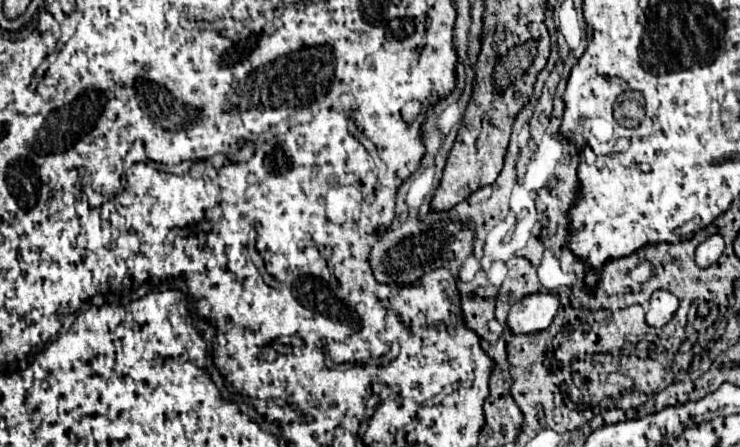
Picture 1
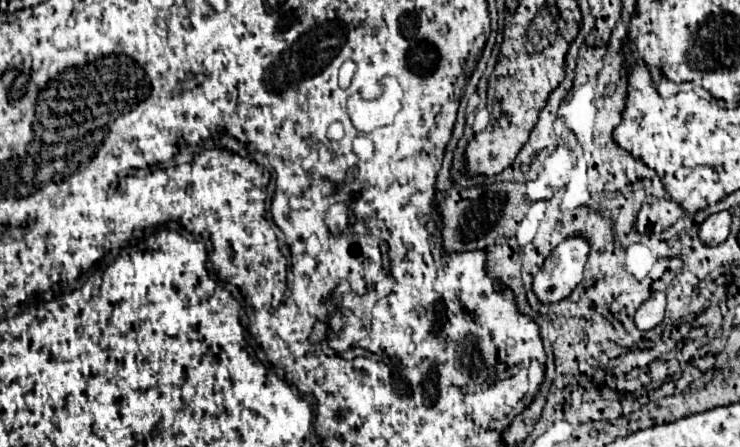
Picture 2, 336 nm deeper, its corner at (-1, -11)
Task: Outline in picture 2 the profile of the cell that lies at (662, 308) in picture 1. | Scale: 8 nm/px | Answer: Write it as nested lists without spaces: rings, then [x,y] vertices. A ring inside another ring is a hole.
[[[652,292],[650,298],[646,298],[638,312],[634,314],[634,324],[640,330],[652,330],[654,326],[658,326],[664,318],[666,312],[666,294],[664,292]]]

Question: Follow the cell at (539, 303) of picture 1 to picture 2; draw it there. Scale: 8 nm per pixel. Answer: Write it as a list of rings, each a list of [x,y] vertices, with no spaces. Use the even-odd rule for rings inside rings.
[[[570,236],[560,242],[534,276],[534,292],[542,302],[560,302],[580,284],[588,260],[590,242],[584,236]]]

